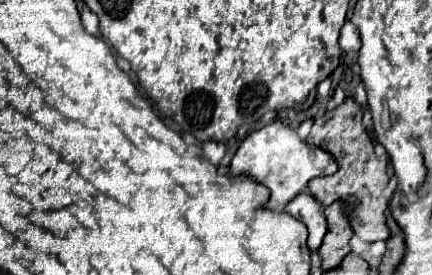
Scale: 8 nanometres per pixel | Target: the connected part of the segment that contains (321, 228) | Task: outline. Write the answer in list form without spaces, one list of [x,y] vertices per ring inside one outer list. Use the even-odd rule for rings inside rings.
[[[302,192],[298,198],[288,202],[284,210],[308,228],[308,248],[312,252],[318,250],[322,244],[322,238],[326,234],[324,206],[320,206],[320,202],[316,202],[316,198],[310,198],[308,192]]]

